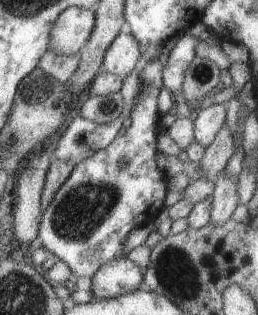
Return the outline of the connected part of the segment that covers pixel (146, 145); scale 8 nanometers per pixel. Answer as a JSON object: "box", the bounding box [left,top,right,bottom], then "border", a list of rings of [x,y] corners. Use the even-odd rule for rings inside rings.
{"box":[37,35,180,279],"border":[[[180,35],[172,36],[158,47],[158,56],[148,60],[139,73],[142,87],[140,95],[131,109],[131,125],[126,128],[124,135],[116,136],[116,139],[105,147],[92,154],[82,163],[75,165],[72,173],[63,181],[62,187],[54,194],[52,203],[43,211],[39,223],[39,237],[37,245],[43,246],[49,255],[56,255],[66,262],[71,269],[72,279],[79,277],[92,277],[108,260],[126,256],[125,239],[135,227],[142,227],[152,221],[164,207],[164,198],[169,190],[167,177],[156,161],[157,136],[159,135],[160,119],[158,115],[158,93],[163,86],[163,69],[168,63],[169,55],[177,44]],[[120,161],[126,161],[124,167],[120,167]]]}

